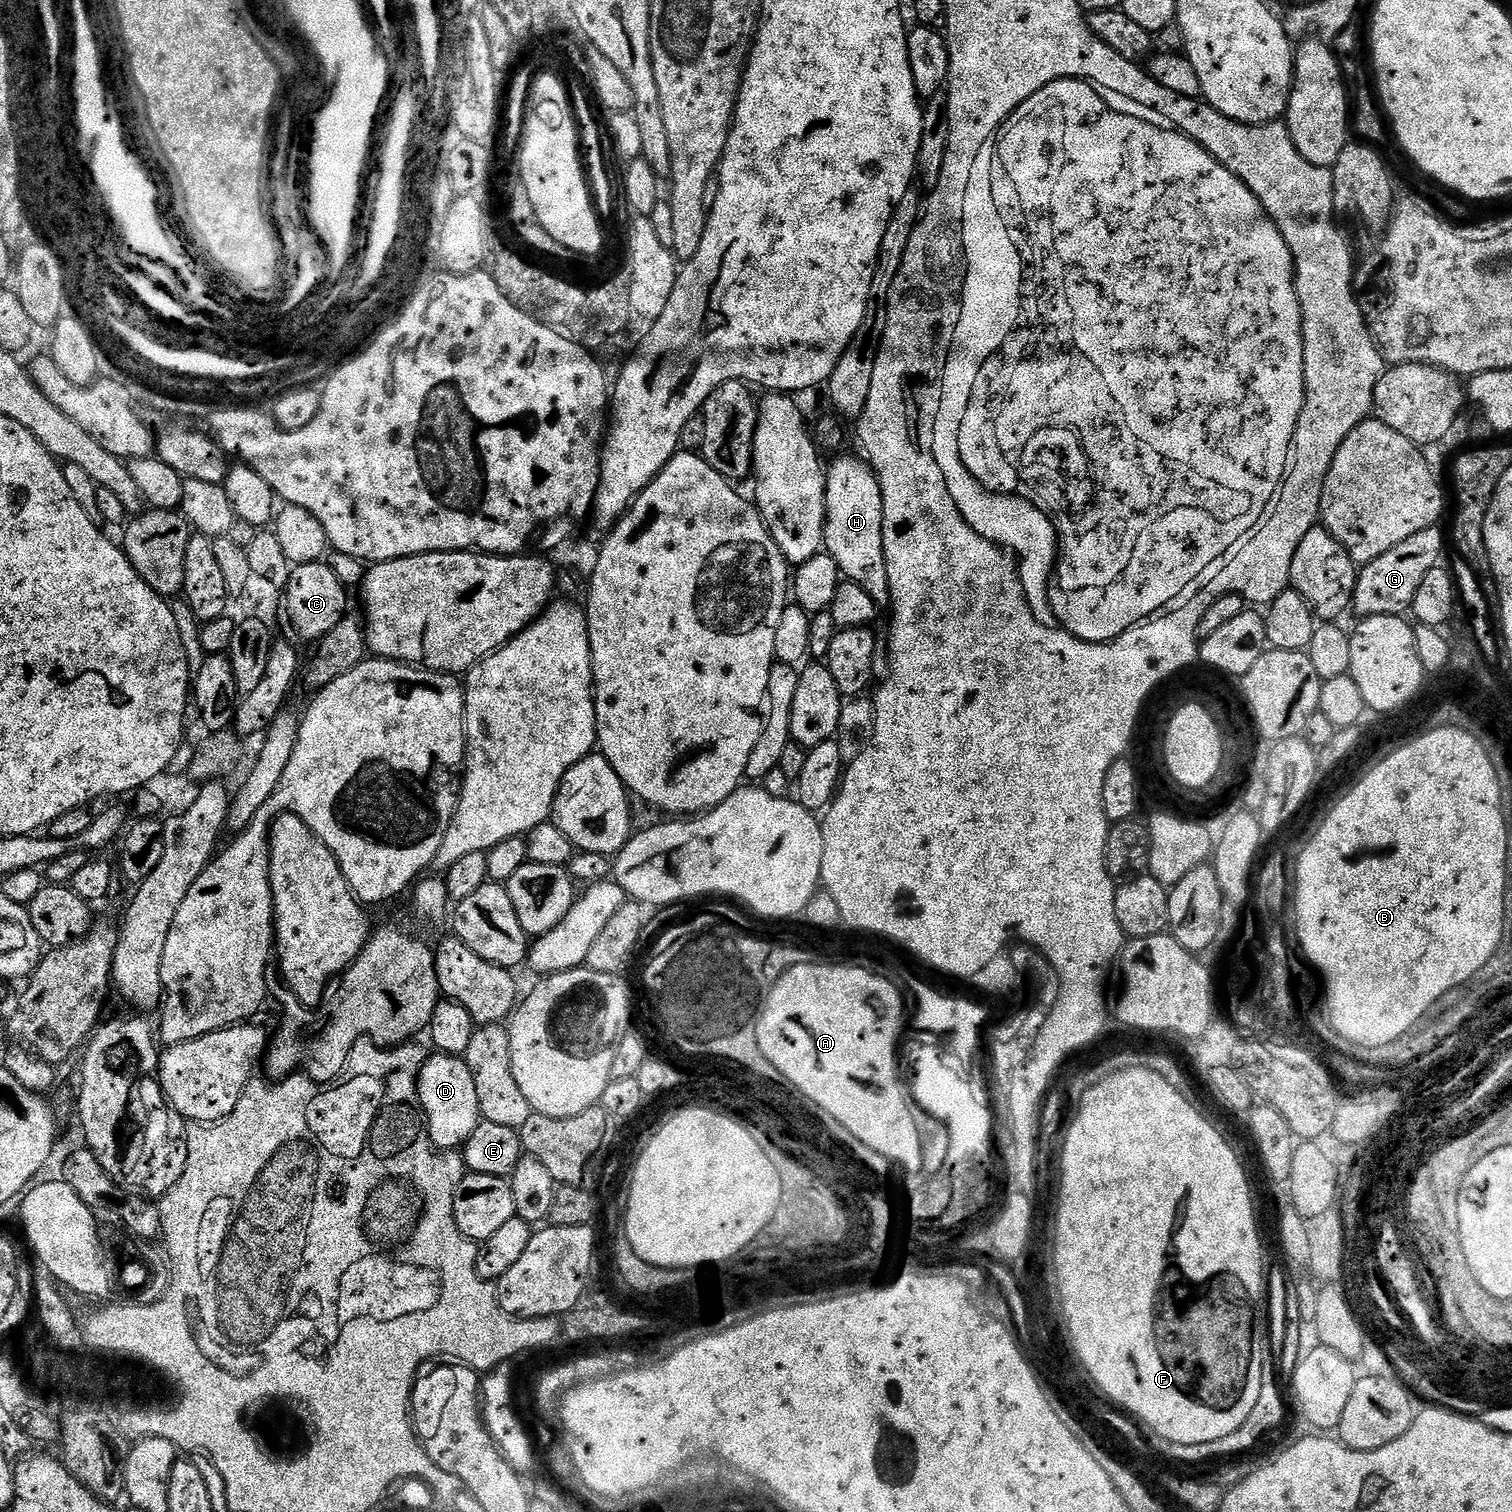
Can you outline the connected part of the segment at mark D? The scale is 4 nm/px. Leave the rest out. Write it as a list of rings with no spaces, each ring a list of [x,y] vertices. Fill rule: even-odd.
[[[447,1054],[429,1055],[428,1061],[420,1067],[416,1095],[427,1117],[429,1138],[440,1150],[459,1149],[480,1125],[482,1117],[478,1090],[474,1086],[474,1074],[470,1074],[467,1059]]]

